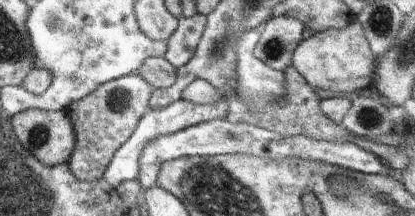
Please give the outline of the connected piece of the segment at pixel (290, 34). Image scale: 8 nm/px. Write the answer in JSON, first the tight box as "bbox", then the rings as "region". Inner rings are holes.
{"bbox":[253,16,304,72],"region":[[[272,16],[260,28],[260,41],[254,44],[253,52],[266,65],[282,72],[291,65],[294,50],[301,45],[304,28],[296,17]]]}

